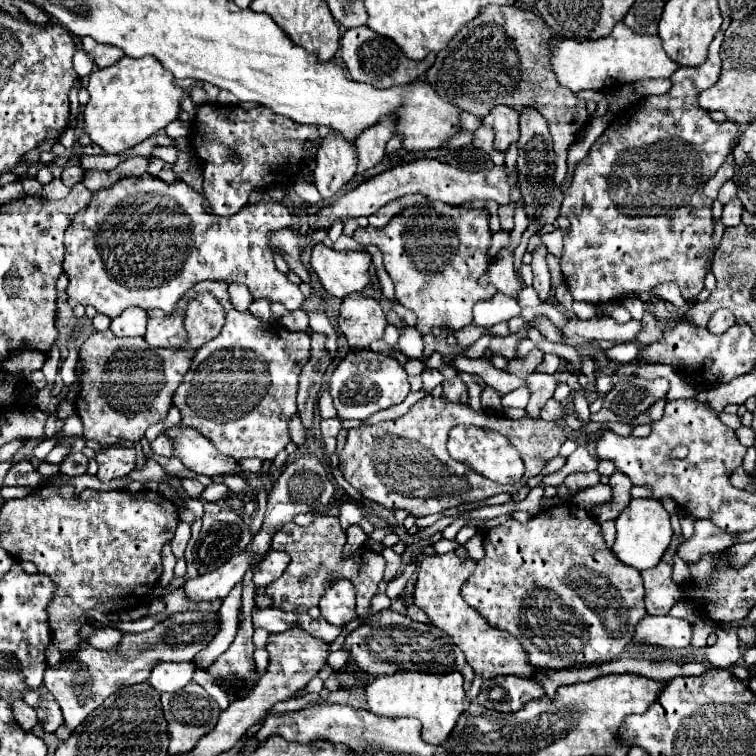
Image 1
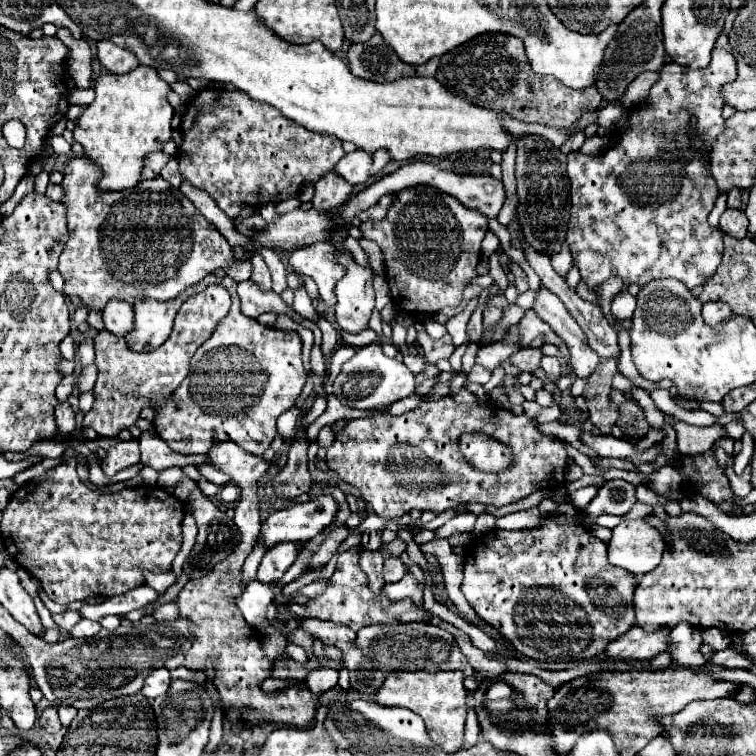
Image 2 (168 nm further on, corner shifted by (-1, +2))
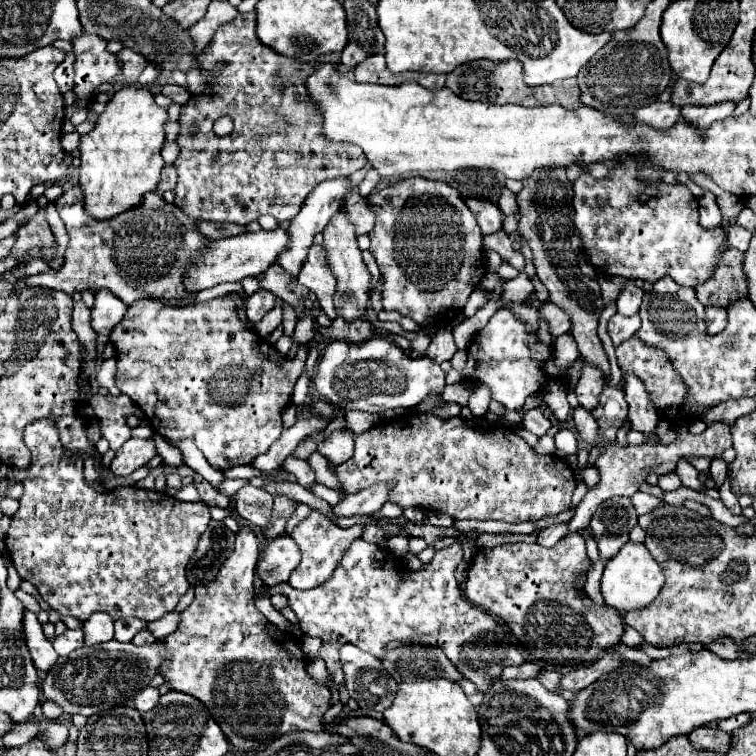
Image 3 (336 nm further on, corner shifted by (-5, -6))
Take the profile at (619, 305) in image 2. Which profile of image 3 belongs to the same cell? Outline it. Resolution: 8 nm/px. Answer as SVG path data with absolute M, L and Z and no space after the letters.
M627 283L619 297L617 297L617 311L621 315L635 315L639 311L639 305L641 305L641 297L643 297L643 287L641 285L635 285L635 283Z

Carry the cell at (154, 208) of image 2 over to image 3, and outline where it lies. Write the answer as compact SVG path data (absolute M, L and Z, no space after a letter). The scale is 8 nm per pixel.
M79 185L65 191L57 201L57 211L61 215L61 221L67 227L69 233L69 247L65 251L65 265L59 271L43 271L39 275L31 275L27 277L23 283L19 283L19 287L49 287L55 291L65 291L67 295L73 295L75 291L85 291L91 289L93 293L97 293L99 289L109 289L113 295L117 295L123 303L131 305L137 299L143 299L147 295L155 295L155 297L163 297L163 299L183 299L191 293L187 293L183 289L183 269L185 269L185 261L195 253L205 249L205 245L211 241L207 237L203 237L197 227L195 227L195 219L189 217L187 213L183 213L177 205L173 203L165 203L157 193L147 193L143 199L143 205L129 209L109 221L95 221L85 213L83 207L83 197L81 197L81 189Z

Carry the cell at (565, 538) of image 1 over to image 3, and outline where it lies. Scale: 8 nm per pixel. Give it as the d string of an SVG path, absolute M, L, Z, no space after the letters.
M577 533L567 535L551 549L527 543L505 543L495 549L479 549L469 567L465 595L473 605L501 617L509 625L509 629L527 651L529 661L539 661L543 669L573 669L581 665L591 665L595 659L601 657L603 651L619 643L619 635L623 633L623 621L617 609L597 605L577 593L575 579L587 575L587 571L589 557L585 553L585 539Z

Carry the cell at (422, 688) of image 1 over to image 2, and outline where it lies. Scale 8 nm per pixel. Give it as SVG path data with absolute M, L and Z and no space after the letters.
M399 671L387 673L381 689L377 689L375 697L379 705L385 707L407 707L413 713L421 715L427 727L429 737L445 751L453 753L463 745L463 727L467 715L467 691L463 687L463 673L461 671L439 671L439 673L425 673L425 671Z

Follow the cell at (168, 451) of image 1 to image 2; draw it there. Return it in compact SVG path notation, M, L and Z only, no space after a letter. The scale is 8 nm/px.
M207 275L197 285L185 289L185 293L179 293L173 301L137 301L133 305L135 327L125 339L135 351L153 351L153 347L159 347L169 337L175 313L183 301L213 283L223 285L231 293L231 311L217 325L213 337L197 349L189 375L159 409L155 429L173 451L183 455L207 453L213 441L235 441L241 449L253 455L263 455L277 437L275 421L295 405L307 379L301 359L303 343L297 331L265 327L257 319L245 317L239 309L239 297L235 291L237 283L227 275Z

